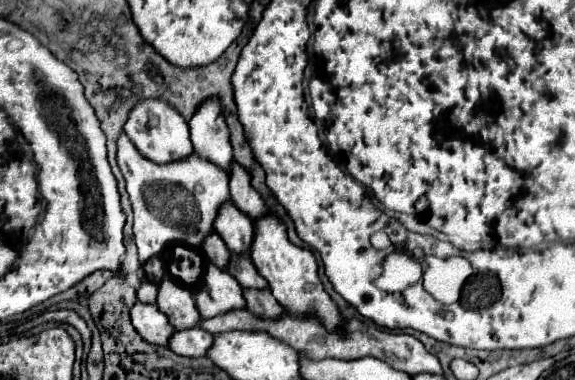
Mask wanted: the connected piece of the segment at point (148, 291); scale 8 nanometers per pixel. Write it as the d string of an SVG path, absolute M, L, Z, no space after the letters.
M144 280L138 288L138 300L144 304L156 304L156 296L158 296L158 286Z

